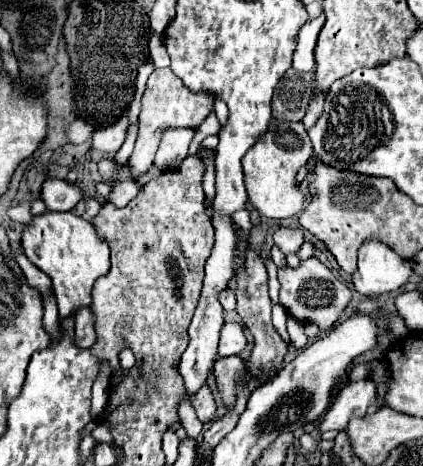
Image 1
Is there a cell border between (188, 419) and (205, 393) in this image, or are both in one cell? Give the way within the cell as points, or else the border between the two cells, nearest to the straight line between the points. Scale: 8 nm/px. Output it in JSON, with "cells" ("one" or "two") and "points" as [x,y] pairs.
{"cells":"two","points":[[188,399],[189,402],[192,404],[193,408],[195,409],[195,412],[199,420],[205,426]]}

